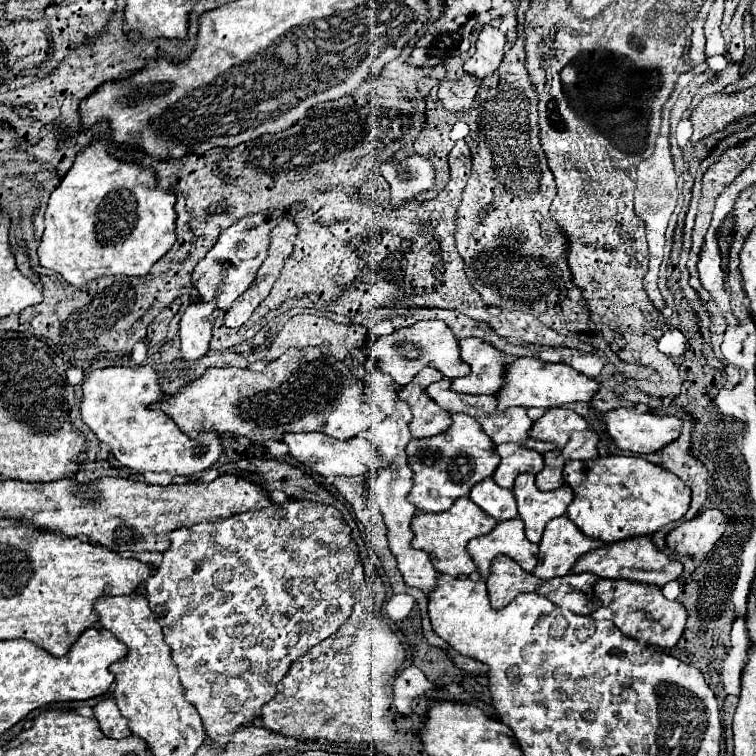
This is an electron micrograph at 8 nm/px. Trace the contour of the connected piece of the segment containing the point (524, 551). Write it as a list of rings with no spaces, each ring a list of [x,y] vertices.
[[[509,519],[509,521],[499,521],[497,527],[481,537],[475,537],[469,541],[467,551],[473,557],[479,575],[483,579],[489,577],[491,571],[491,561],[495,555],[507,555],[519,567],[527,573],[533,573],[537,565],[537,555],[539,549],[537,545],[529,543],[523,533],[523,521],[521,519]]]

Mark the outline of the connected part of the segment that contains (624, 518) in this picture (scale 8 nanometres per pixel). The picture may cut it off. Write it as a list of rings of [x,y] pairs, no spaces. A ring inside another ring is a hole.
[[[609,455],[595,461],[569,461],[565,465],[565,483],[575,491],[571,505],[567,507],[567,517],[589,537],[603,539],[605,543],[621,541],[637,535],[653,535],[671,521],[679,521],[691,501],[691,489],[671,471],[653,465],[637,455]]]

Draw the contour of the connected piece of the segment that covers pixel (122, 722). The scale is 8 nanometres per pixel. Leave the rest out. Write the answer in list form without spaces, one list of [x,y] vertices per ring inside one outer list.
[[[103,699],[93,707],[95,719],[99,721],[99,729],[111,739],[123,739],[133,735],[127,727],[127,719],[121,715],[117,703],[113,699]]]

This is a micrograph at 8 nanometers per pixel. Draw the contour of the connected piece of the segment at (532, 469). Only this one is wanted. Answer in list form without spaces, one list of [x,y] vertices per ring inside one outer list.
[[[519,443],[497,445],[495,451],[499,453],[501,463],[493,479],[505,489],[513,489],[513,483],[519,473],[539,473],[543,469],[543,455]]]

